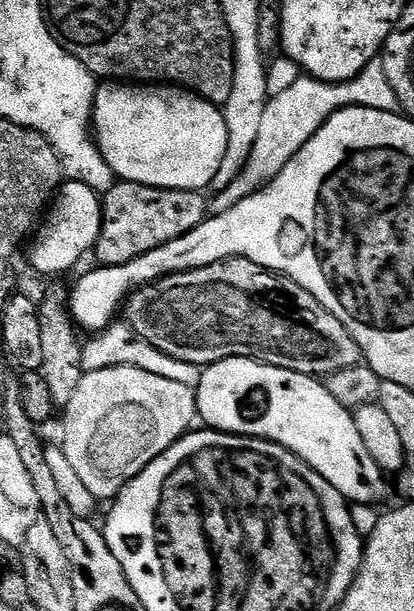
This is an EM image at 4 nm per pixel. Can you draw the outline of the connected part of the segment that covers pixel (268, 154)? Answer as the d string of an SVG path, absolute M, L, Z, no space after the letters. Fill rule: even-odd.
M375 60L367 64L364 72L360 72L350 82L321 82L309 76L298 76L295 82L290 82L278 95L271 97L264 108L264 116L260 119L260 132L256 135L256 144L252 144L252 152L248 156L248 160L244 164L244 168L236 176L236 180L232 180L232 184L228 184L228 188L217 191L213 197L209 199L208 210L211 215L223 214L228 208L232 208L240 200L244 200L248 196L252 196L257 190L263 190L266 185L276 176L280 176L280 172L284 172L284 168L293 160L300 152L300 148L304 148L304 144L308 144L308 140L312 140L312 136L316 136L316 132L325 124L328 119L338 110L346 110L349 106L355 104L376 104L377 109L393 111L396 106L396 99L392 92L392 84L388 84L388 76L384 72L381 61Z

